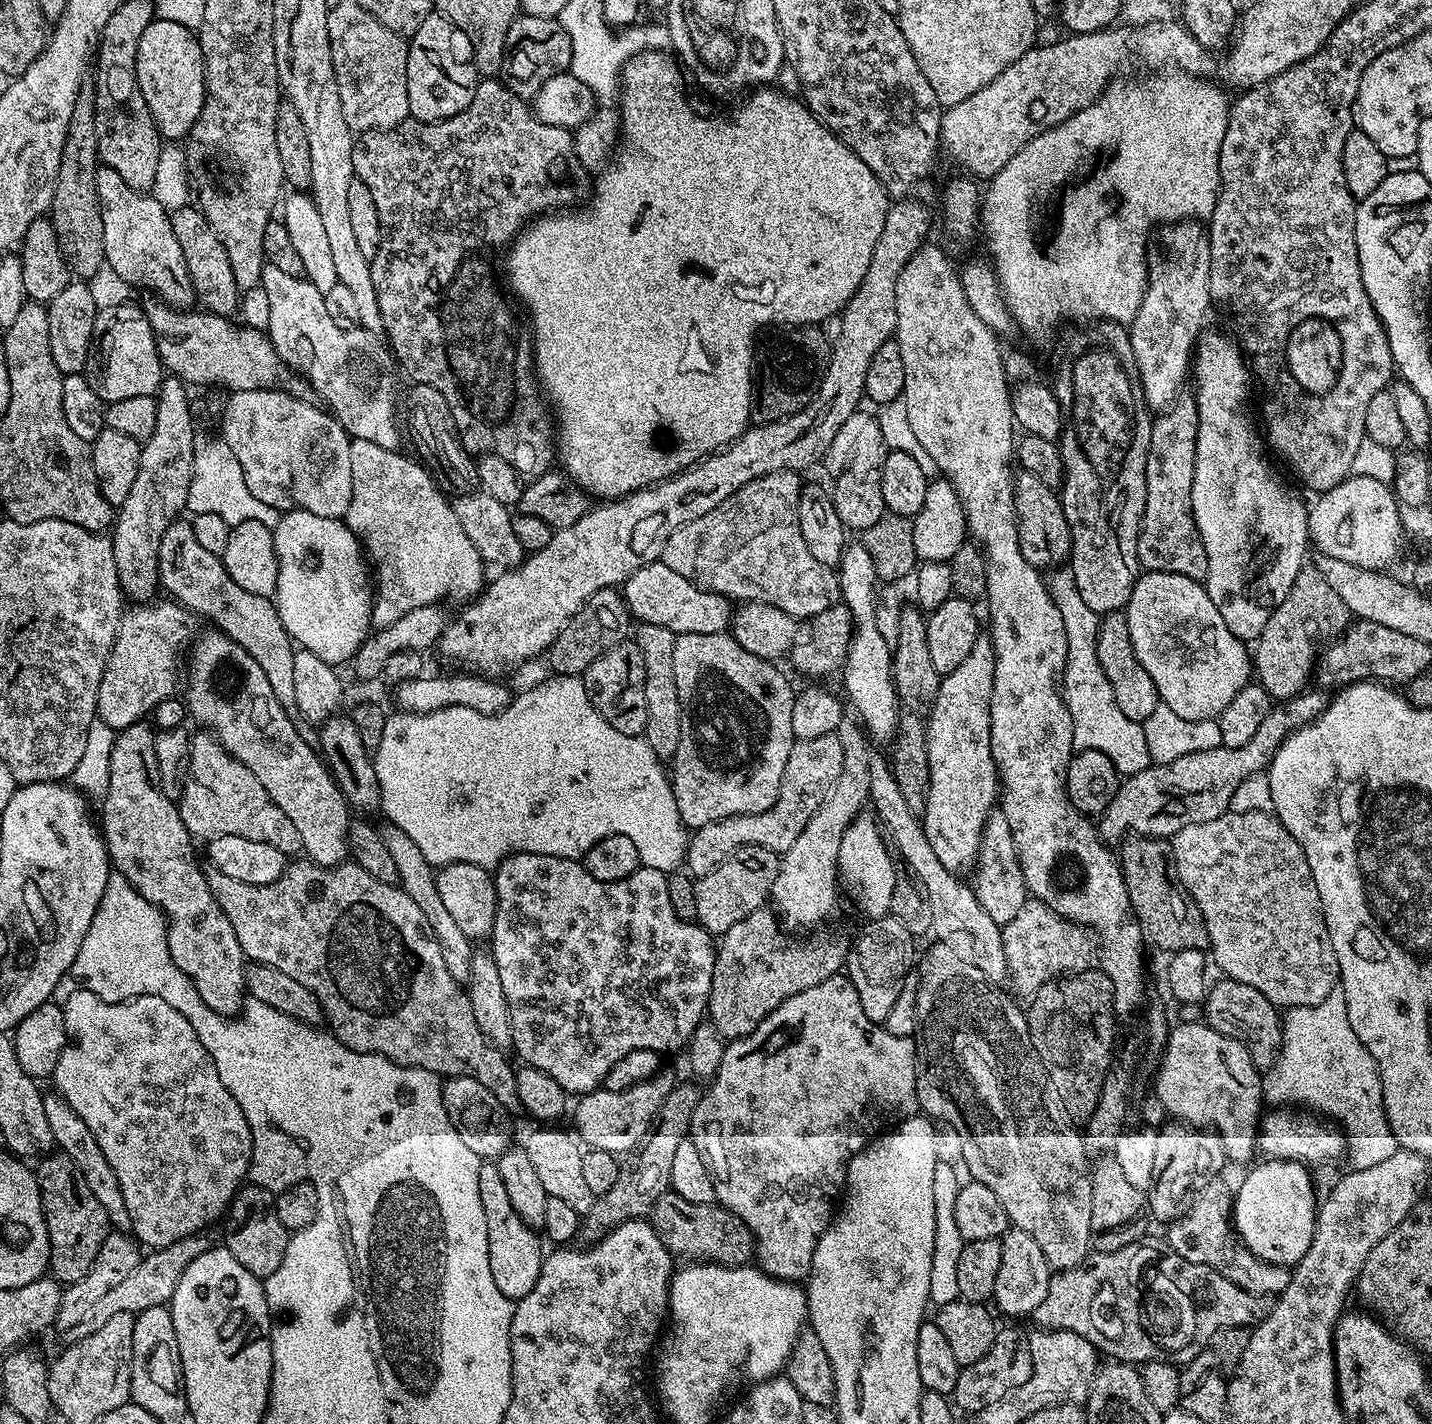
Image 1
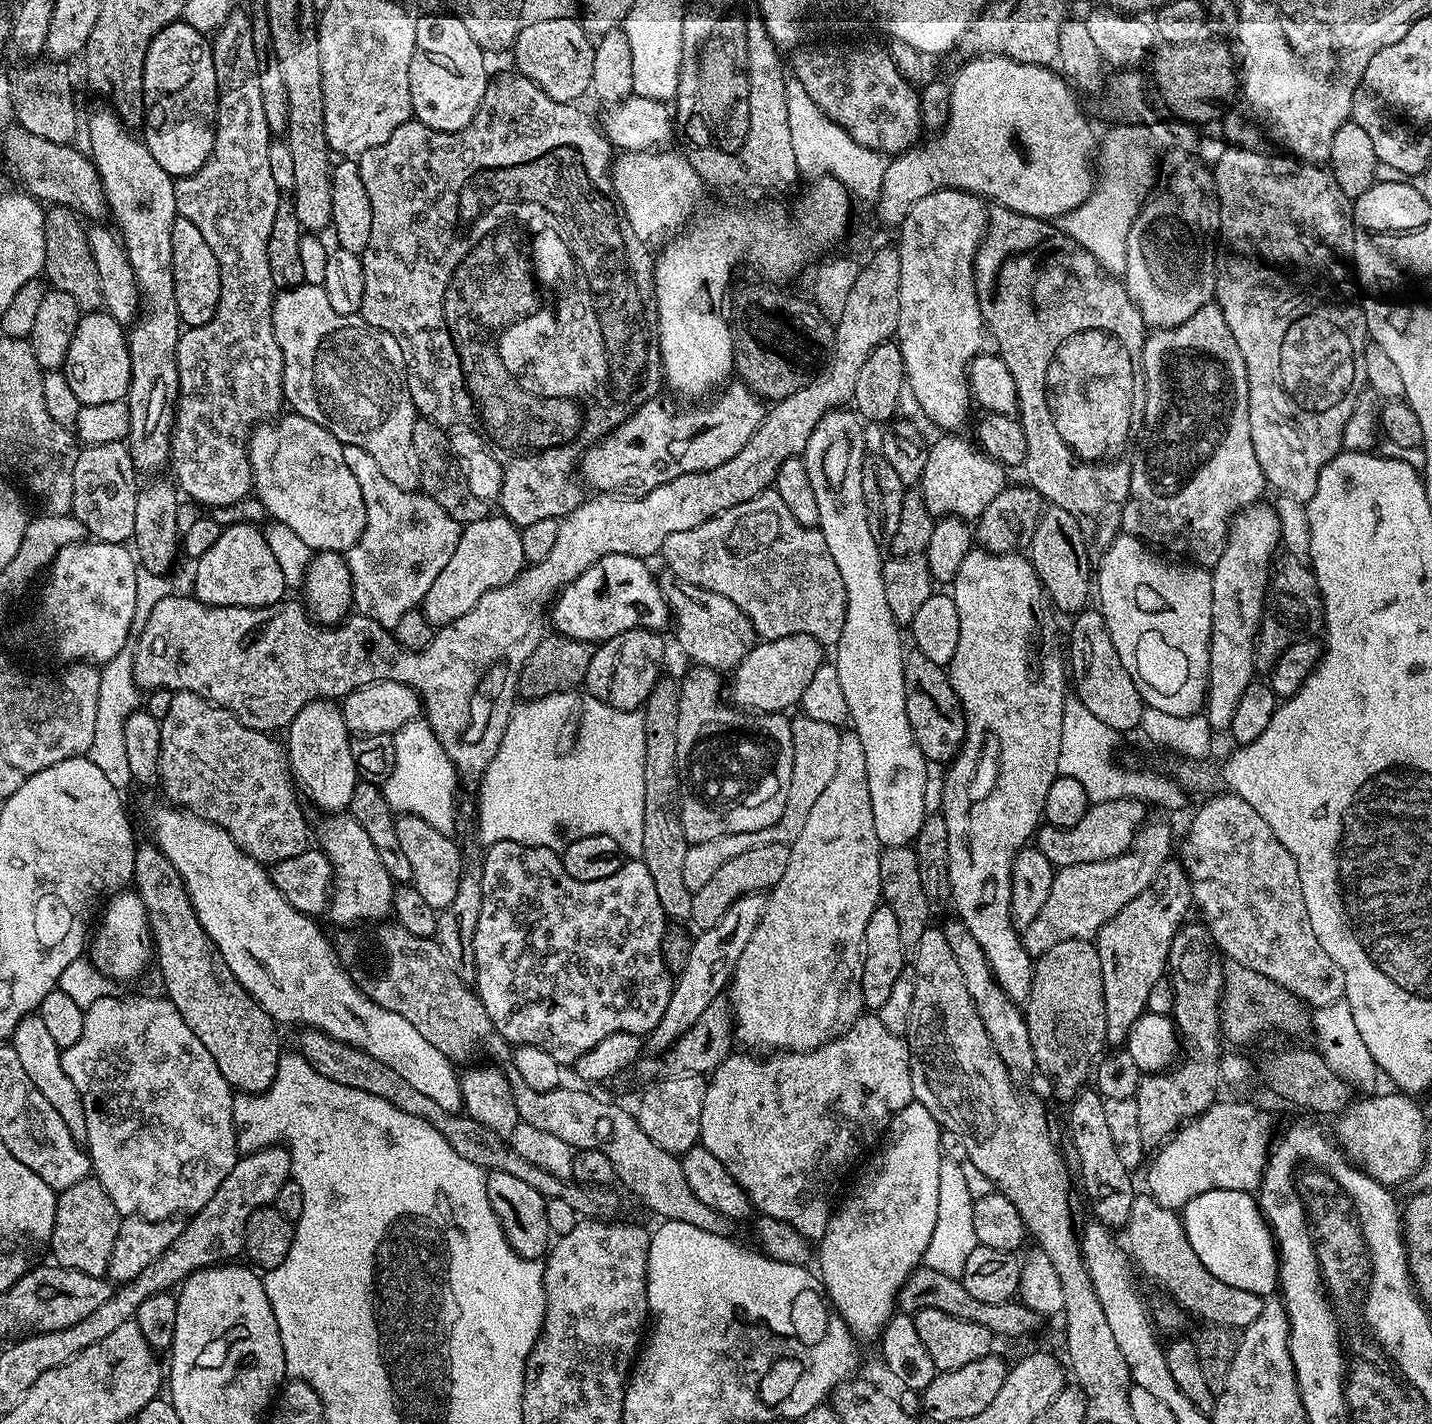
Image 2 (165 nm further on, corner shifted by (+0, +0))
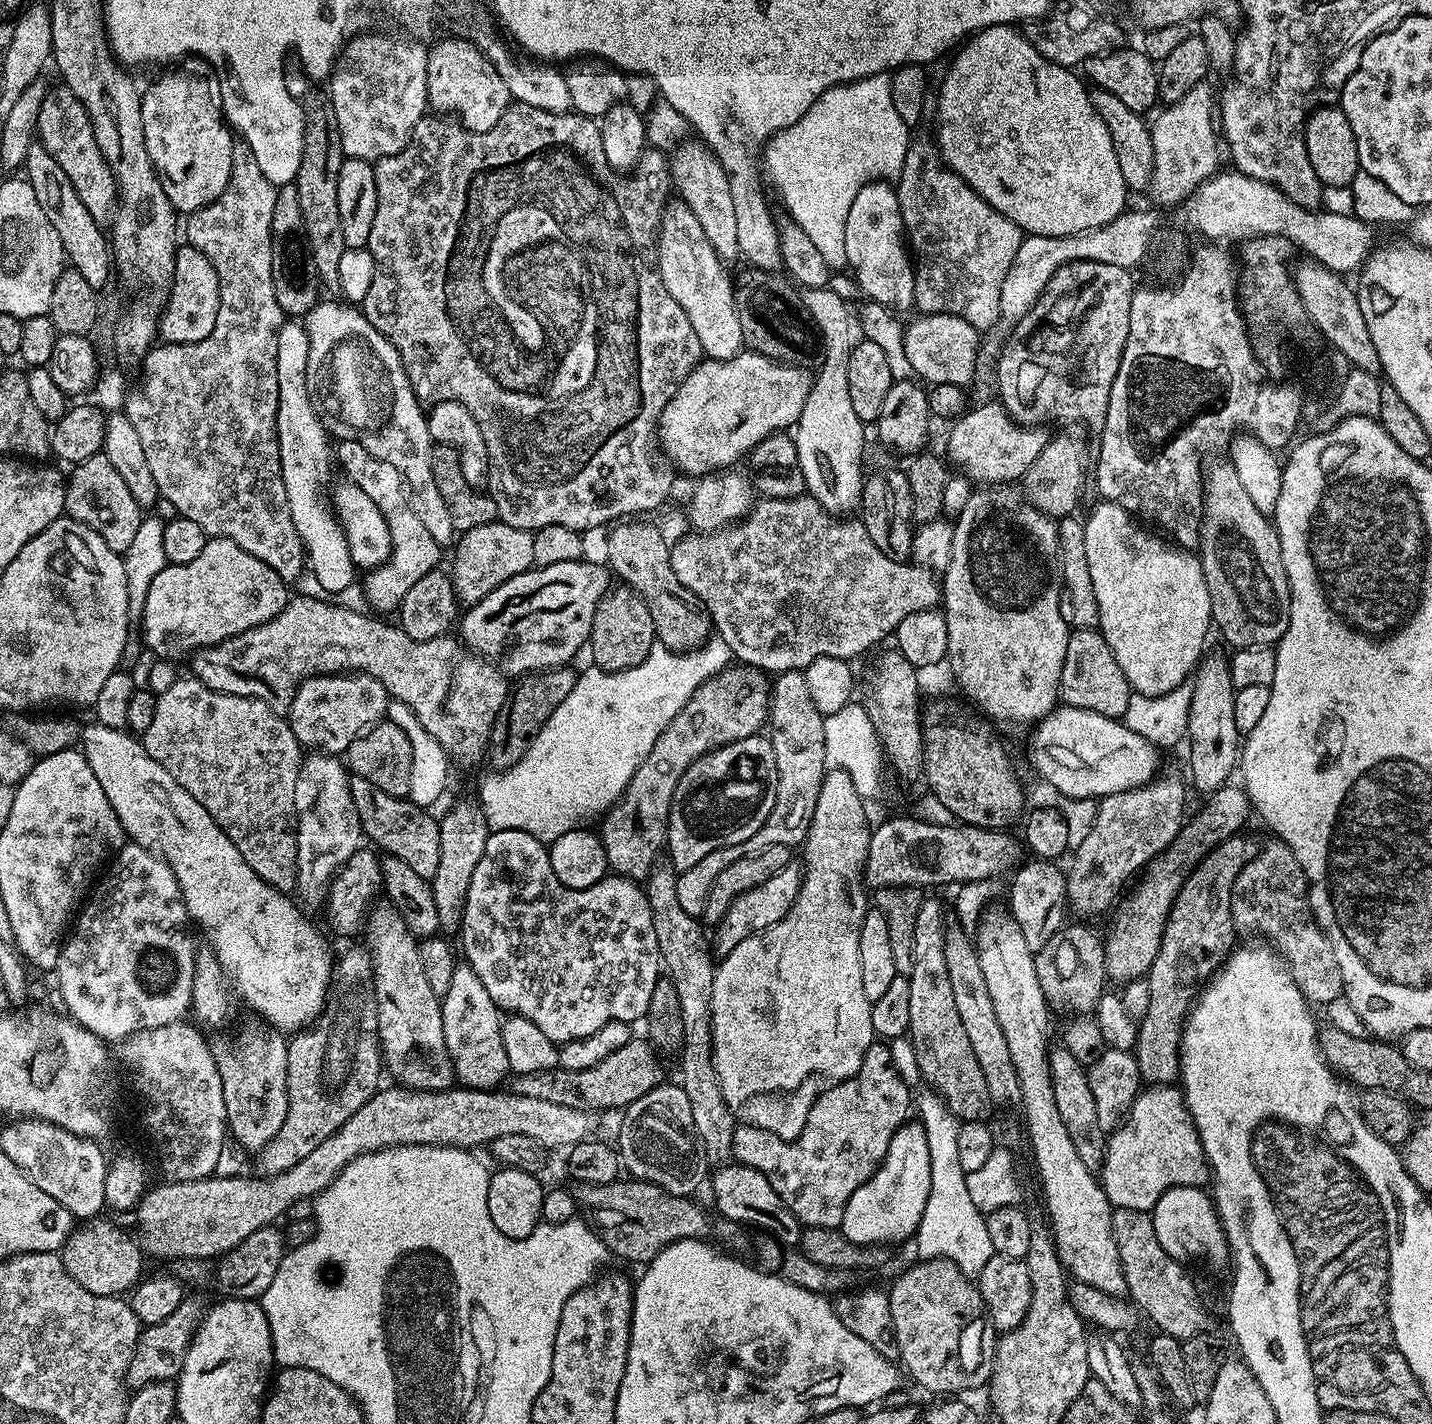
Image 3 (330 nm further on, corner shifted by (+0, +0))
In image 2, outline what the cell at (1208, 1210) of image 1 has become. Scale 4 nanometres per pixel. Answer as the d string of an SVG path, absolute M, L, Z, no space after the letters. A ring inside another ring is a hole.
M1147 1194L1137 1195L1130 1210L1127 1232L1126 1248L1135 1267L1139 1271L1141 1268L1154 1283L1164 1284L1165 1290L1177 1300L1173 1301L1185 1313L1193 1312L1209 1325L1220 1325L1235 1330L1248 1328L1250 1322L1254 1322L1254 1318L1262 1314L1265 1297L1238 1290L1237 1287L1228 1286L1214 1278L1191 1249L1181 1217L1173 1209L1159 1204L1154 1197Z

